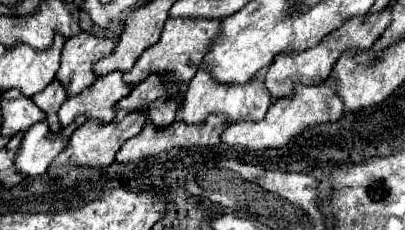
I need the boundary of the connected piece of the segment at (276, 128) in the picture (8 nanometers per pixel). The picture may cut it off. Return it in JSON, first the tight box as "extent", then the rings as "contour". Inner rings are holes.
{"extent":[221,83,341,151],"contour":[[[323,83],[317,87],[297,87],[293,99],[275,101],[261,121],[257,121],[257,123],[245,121],[245,123],[229,125],[223,131],[221,141],[227,145],[241,145],[243,149],[251,149],[251,151],[281,149],[281,147],[287,147],[289,141],[299,137],[305,129],[315,127],[319,123],[337,121],[337,119],[341,119],[341,99],[337,99],[337,95],[333,95],[333,85]],[[325,103],[329,103],[329,107],[325,107]]]}

